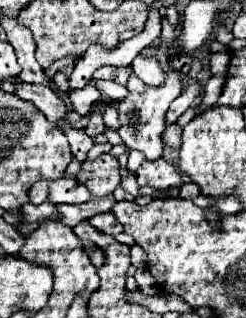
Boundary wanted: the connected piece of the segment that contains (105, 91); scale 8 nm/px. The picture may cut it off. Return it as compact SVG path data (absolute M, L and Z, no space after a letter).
M90 79L89 82L94 83L99 91L101 92L101 99L110 98L114 101L120 101L122 98L125 98L129 91L126 86L115 83L111 80L98 80L98 79Z

